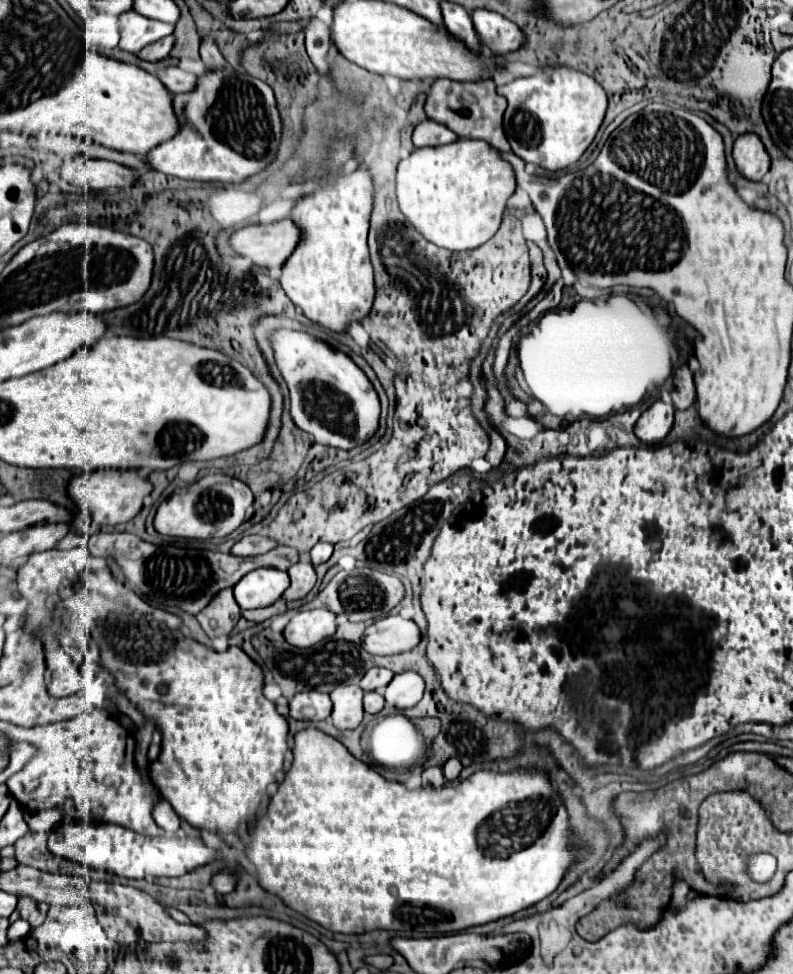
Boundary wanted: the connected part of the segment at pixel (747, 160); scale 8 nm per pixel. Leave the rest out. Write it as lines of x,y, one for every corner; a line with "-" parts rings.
755,133
739,135
733,145
737,169
751,181
761,181
771,167
771,157

